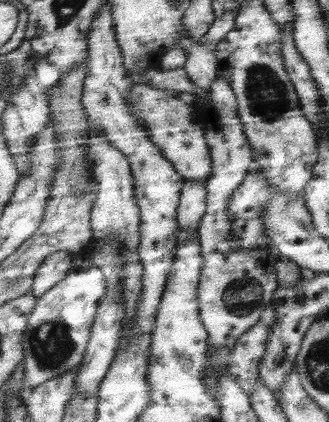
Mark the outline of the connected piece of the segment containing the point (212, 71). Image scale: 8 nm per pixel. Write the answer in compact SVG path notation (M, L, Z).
M192 39L183 42L180 47L188 51L188 63L183 68L190 73L190 79L200 87L211 87L219 72L216 51Z

